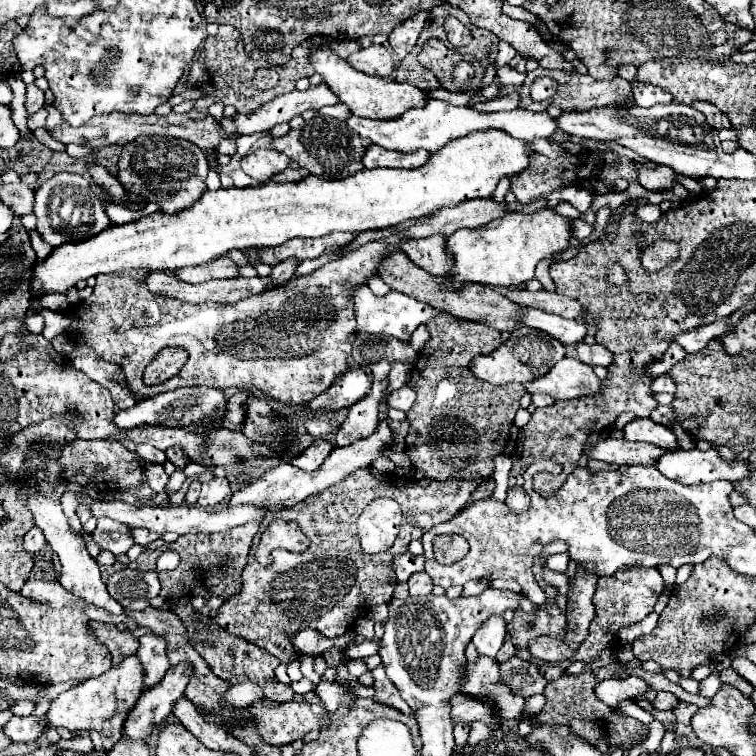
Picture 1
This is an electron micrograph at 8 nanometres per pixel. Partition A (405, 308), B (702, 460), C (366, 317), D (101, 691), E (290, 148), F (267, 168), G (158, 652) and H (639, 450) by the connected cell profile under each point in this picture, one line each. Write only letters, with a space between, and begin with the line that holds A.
A C
B
D
E
F
G
H

